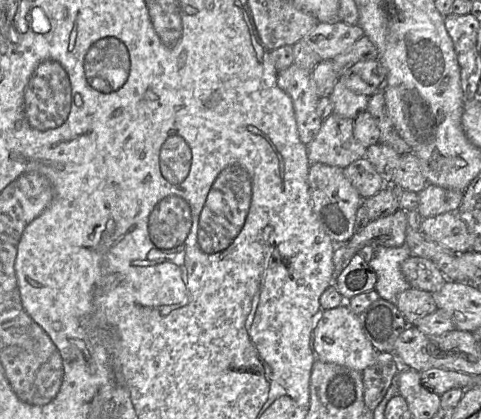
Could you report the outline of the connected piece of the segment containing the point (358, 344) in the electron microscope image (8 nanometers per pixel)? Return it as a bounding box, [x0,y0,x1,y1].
[312,302,378,372]

